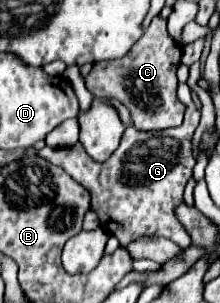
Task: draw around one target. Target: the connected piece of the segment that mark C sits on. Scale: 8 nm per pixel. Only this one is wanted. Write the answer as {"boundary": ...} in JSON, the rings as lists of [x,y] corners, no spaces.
{"boundary":[[[154,16],[150,26],[144,32],[144,36],[122,58],[104,60],[104,62],[94,64],[92,72],[86,76],[86,88],[98,98],[108,96],[108,98],[114,98],[114,100],[122,102],[130,112],[134,128],[138,128],[138,130],[174,128],[174,126],[182,124],[182,118],[184,118],[184,112],[186,112],[186,104],[182,104],[176,96],[176,88],[178,88],[176,68],[180,66],[180,58],[182,58],[182,46],[178,46],[178,42],[174,42],[174,38],[170,38],[170,34],[166,30],[166,20],[162,16]]]}

